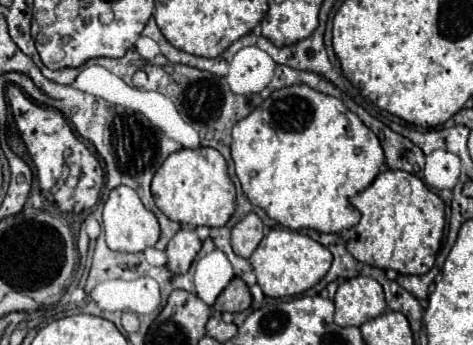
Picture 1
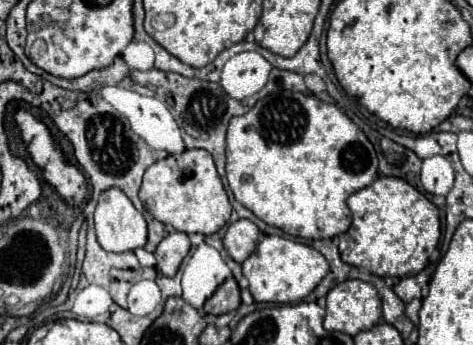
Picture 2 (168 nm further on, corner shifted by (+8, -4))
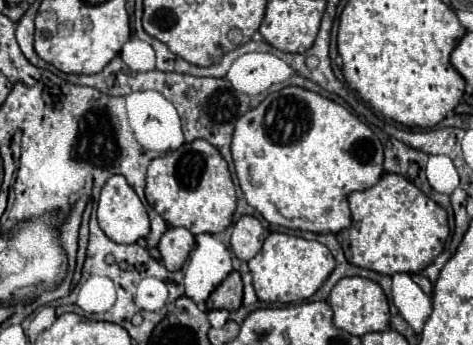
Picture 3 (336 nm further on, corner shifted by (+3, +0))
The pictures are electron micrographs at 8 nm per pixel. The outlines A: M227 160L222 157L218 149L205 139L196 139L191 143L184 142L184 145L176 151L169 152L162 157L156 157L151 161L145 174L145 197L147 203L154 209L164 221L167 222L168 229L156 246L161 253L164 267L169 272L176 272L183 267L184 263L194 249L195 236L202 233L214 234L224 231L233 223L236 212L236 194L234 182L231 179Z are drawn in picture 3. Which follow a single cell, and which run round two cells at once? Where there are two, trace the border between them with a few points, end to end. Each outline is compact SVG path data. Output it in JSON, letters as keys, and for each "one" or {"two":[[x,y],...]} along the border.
{"A":{"two":[[169,225],[183,226],[194,236]]}}

